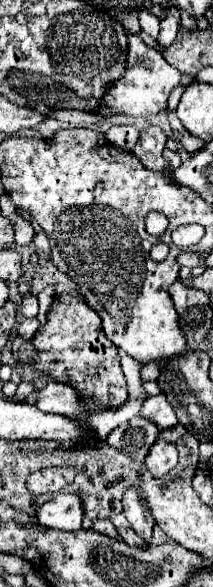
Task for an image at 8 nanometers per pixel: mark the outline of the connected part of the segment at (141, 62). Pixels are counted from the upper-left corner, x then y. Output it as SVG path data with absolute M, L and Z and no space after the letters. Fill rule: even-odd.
M129 36L129 52L125 62L125 74L119 80L113 80L107 84L105 94L101 96L101 104L95 110L89 110L89 114L95 114L99 118L113 118L113 116L137 116L137 118L149 118L163 110L167 110L167 98L175 86L187 86L193 82L191 76L179 72L173 68L161 52L147 46L139 36Z

